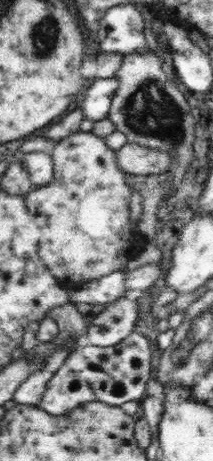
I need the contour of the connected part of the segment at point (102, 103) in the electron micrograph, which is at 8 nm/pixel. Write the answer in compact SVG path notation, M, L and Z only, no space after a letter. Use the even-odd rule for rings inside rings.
M94 78L93 84L88 84L88 89L83 100L82 109L84 118L100 121L108 118L114 91L118 89L118 78Z

